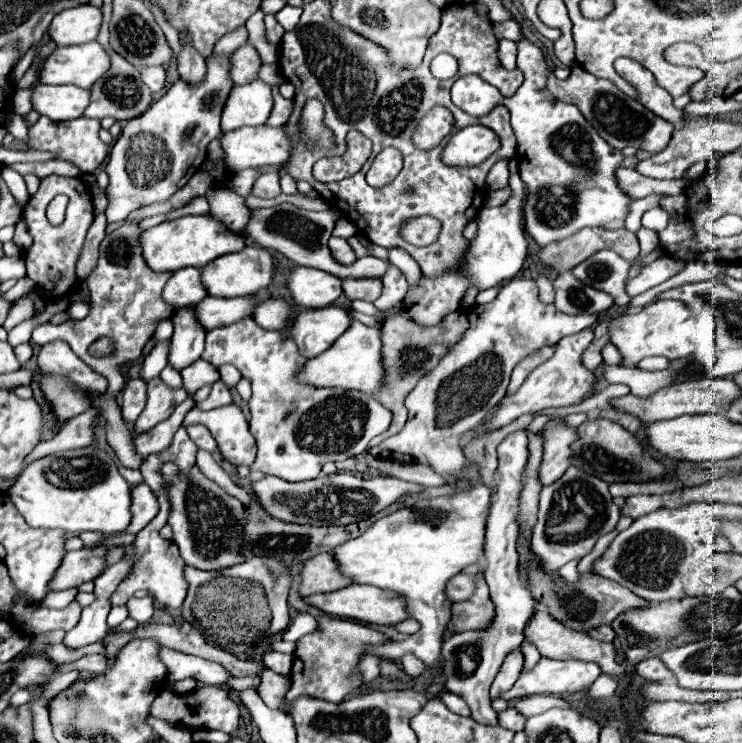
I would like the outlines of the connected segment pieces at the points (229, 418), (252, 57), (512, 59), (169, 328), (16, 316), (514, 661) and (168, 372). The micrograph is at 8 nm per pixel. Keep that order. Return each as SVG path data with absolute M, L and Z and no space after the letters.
M229 404L225 408L215 408L209 412L191 410L185 424L189 422L199 422L207 426L217 440L223 458L231 464L249 466L251 460L255 460L255 438L249 434L247 420L239 406Z
M243 44L241 48L237 48L231 54L231 68L229 68L229 76L233 80L233 84L247 84L253 78L257 78L257 72L261 68L261 60L257 50L253 48L253 44Z
M500 40L498 57L501 65L507 70L516 67L517 44L510 40Z
M165 318L165 320L157 322L157 328L155 328L155 334L153 334L153 340L155 340L155 342L169 340L171 334L173 334L173 318Z
M25 294L23 298L15 300L15 308L9 311L3 328L5 328L5 330L11 330L11 328L15 328L17 324L21 324L23 320L27 320L27 318L31 318L31 316L35 316L35 308L33 308L33 304L31 304L29 294Z
M517 648L503 660L503 664L501 664L501 668L499 668L499 672L497 672L497 676L495 676L493 684L491 684L491 698L493 700L501 692L509 690L515 684L515 680L521 674L521 668L523 668L523 652L521 652L521 648Z
M165 366L165 368L161 370L161 380L163 380L167 386L171 386L171 388L179 388L179 386L183 386L183 378L181 378L181 374L179 374L177 370L173 370L171 366Z

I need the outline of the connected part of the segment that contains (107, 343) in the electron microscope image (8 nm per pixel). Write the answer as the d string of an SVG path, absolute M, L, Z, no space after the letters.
M102 338L94 342L90 348L89 353L93 356L107 356L107 354L112 354L113 343L108 338Z

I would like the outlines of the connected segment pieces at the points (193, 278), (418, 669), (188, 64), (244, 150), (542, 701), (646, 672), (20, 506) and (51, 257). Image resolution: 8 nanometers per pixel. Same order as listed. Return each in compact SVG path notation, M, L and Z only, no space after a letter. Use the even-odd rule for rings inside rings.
M183 268L175 272L163 288L163 300L175 306L177 310L197 304L199 300L203 300L205 294L207 292L203 292L203 284L199 280L197 268Z
M405 654L401 658L401 664L403 664L403 670L409 674L409 676L419 676L423 672L423 662L419 658L415 658L413 654Z
M189 44L181 46L179 54L179 78L187 84L201 84L207 74L207 64L205 58L199 56Z
M243 126L221 134L221 148L229 156L231 172L279 164L289 156L289 140L281 128Z
M525 696L515 702L515 710L519 714L523 714L525 718L531 718L531 716L541 714L541 712L555 708L555 706L569 708L569 704L563 698L555 698L555 696Z
M649 658L649 660L643 660L635 666L635 672L645 678L647 682L665 682L669 680L673 674L671 670L659 660L659 658Z
M97 448L49 454L25 466L7 492L9 500L33 528L61 528L69 534L95 530L103 534L121 532L131 522L131 484L117 472L115 460Z
M55 174L45 176L41 180L37 194L33 194L29 202L25 204L23 222L27 224L27 230L33 238L29 252L25 252L25 262L27 262L27 276L35 282L35 288L43 288L45 294L53 298L75 292L79 286L79 280L75 276L75 262L81 252L87 228L93 222L93 204L91 204L91 194L85 182L81 178L65 178L65 176L55 176ZM57 194L69 196L67 216L63 224L49 226L47 216L45 216L45 204L49 204Z

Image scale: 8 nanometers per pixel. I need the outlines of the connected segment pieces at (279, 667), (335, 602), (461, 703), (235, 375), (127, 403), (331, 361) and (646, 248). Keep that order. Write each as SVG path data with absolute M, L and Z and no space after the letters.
M267 652L265 654L265 666L271 668L277 674L289 676L291 668L293 668L293 656L289 654L279 654L279 652Z
M349 584L341 590L327 592L327 594L313 594L303 600L329 616L345 618L345 620L359 620L359 622L375 624L375 626L393 626L407 618L407 612L403 612L403 598L395 596L395 592L383 592L381 588L375 588L375 586Z
M441 692L439 694L439 700L451 710L451 712L455 712L455 714L461 714L461 716L469 716L469 708L467 708L467 704L465 704L465 700L461 700L461 696L455 696L453 692Z
M223 364L223 366L219 368L219 374L221 374L221 380L223 380L229 388L233 388L233 386L239 382L239 378L241 378L241 372L239 372L235 366L231 366L231 364Z
M137 378L137 380L129 380L121 392L123 396L123 404L121 404L121 416L125 422L135 422L135 416L139 416L139 412L143 410L143 404L147 400L147 384Z
M347 310L351 316L349 328L335 340L331 348L327 348L317 358L311 358L297 372L297 380L305 386L313 388L343 388L343 390L359 390L359 392L375 392L383 382L381 368L381 340L379 328L371 328L353 318L353 310Z
M639 228L637 232L637 238L639 238L639 244L641 244L641 256L655 250L657 244L659 244L659 238L657 238L657 232L653 230L647 230L647 228Z

